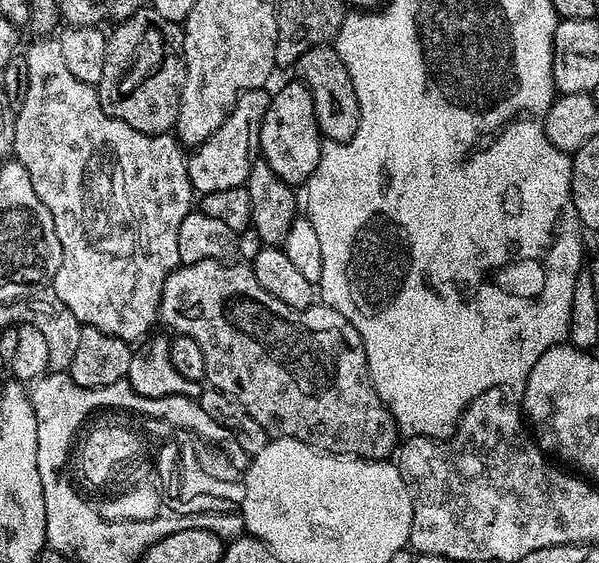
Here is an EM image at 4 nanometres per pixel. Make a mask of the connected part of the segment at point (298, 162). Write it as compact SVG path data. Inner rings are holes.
M296 78L282 85L277 92L273 91L271 98L260 127L259 155L263 163L268 164L278 178L282 178L282 182L293 186L307 185L318 166L322 143L320 127L314 118L314 98L310 98L308 87Z

